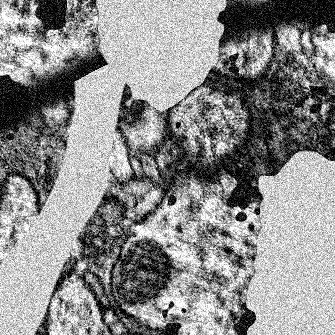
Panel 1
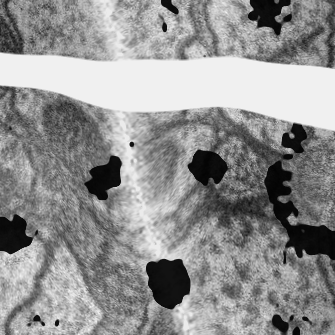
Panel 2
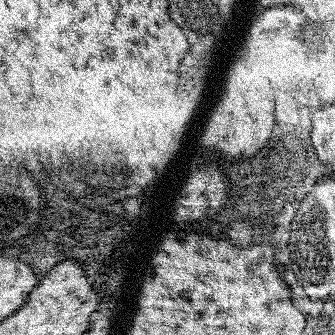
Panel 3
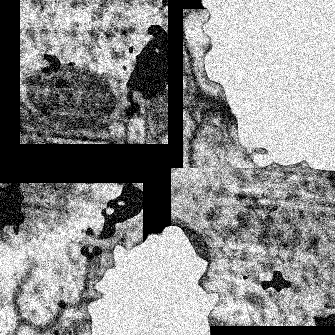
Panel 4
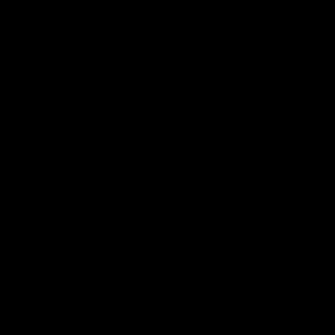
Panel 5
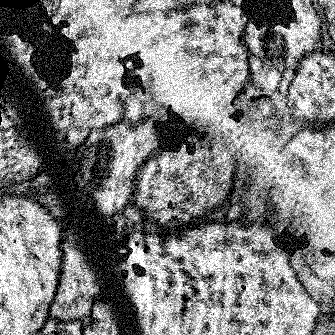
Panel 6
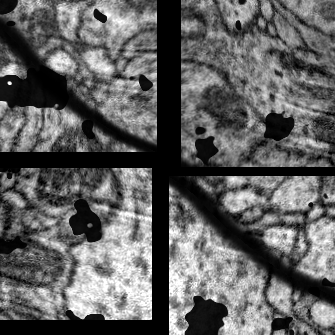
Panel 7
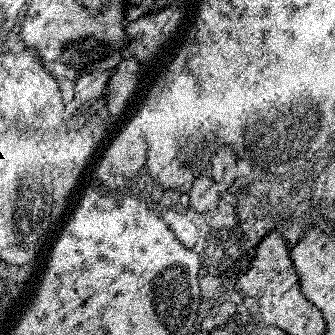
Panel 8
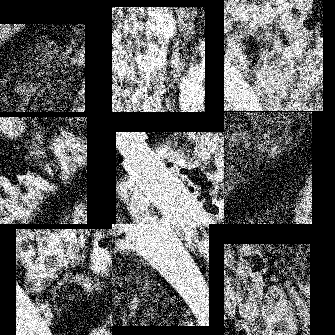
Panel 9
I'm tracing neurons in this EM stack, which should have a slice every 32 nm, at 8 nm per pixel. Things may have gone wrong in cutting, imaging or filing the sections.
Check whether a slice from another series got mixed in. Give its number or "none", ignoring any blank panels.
7

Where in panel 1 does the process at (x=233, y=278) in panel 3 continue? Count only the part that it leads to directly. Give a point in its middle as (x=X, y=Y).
(x=235, y=268)

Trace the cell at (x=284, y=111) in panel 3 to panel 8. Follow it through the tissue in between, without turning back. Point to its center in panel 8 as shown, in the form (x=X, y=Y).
(x=91, y=86)

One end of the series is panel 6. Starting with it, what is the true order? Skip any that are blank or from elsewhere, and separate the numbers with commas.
6, 1, 9, 8, 2, 4, 3

